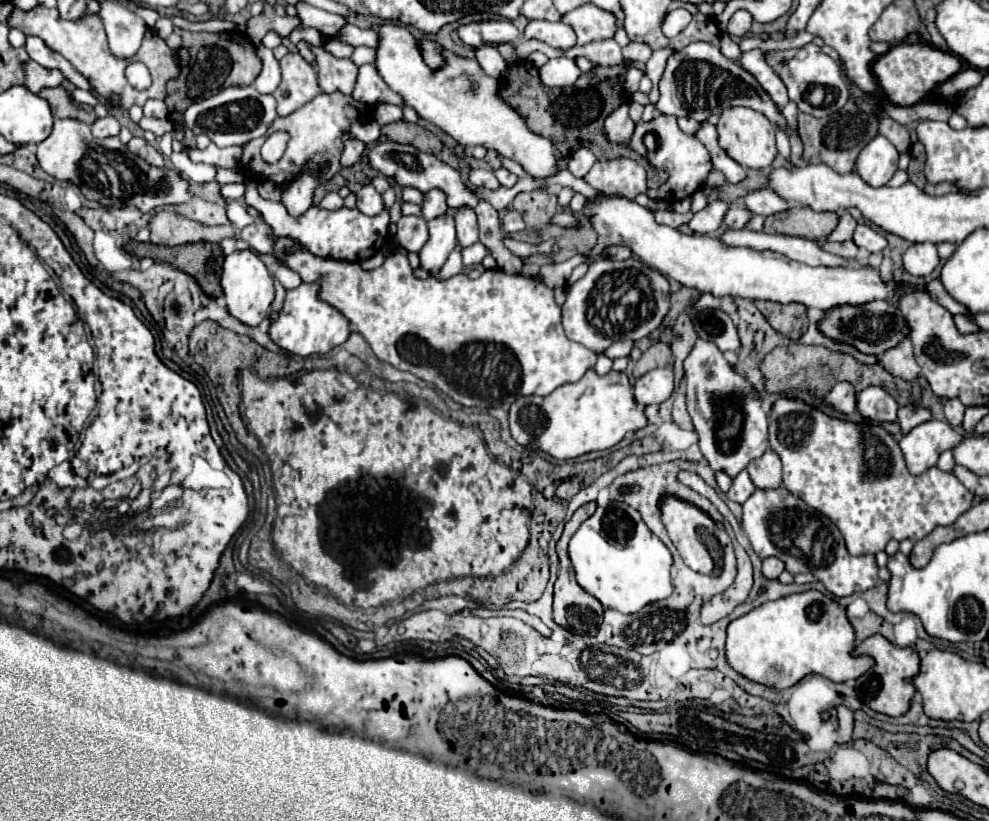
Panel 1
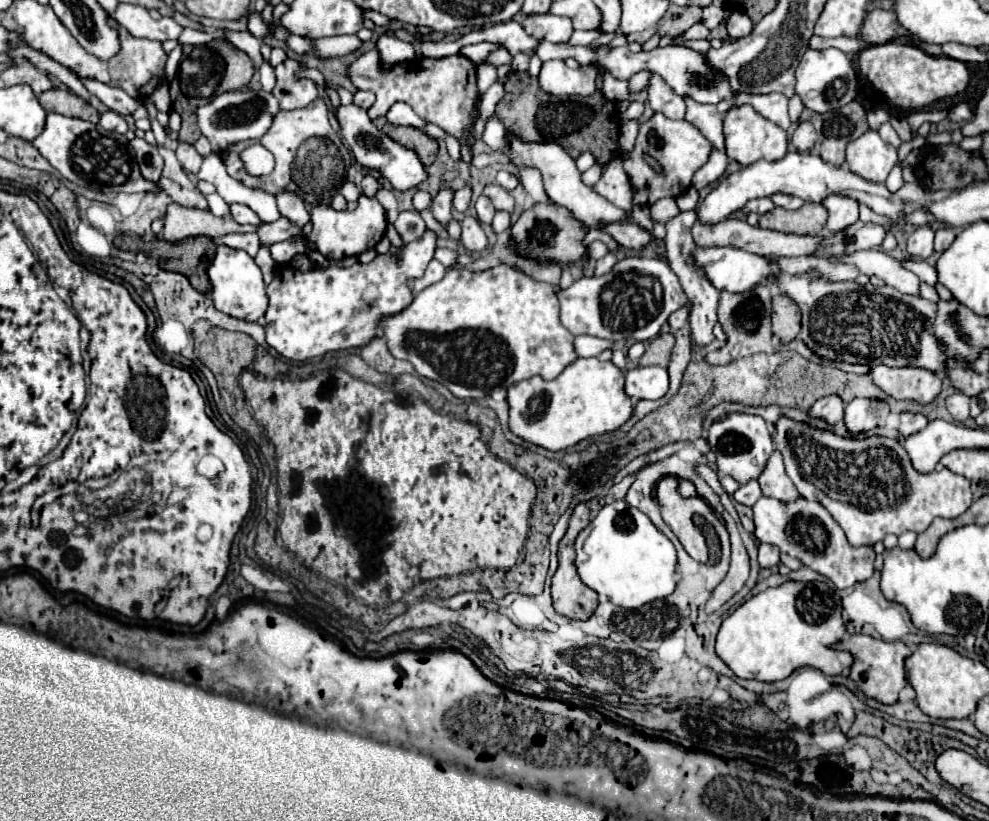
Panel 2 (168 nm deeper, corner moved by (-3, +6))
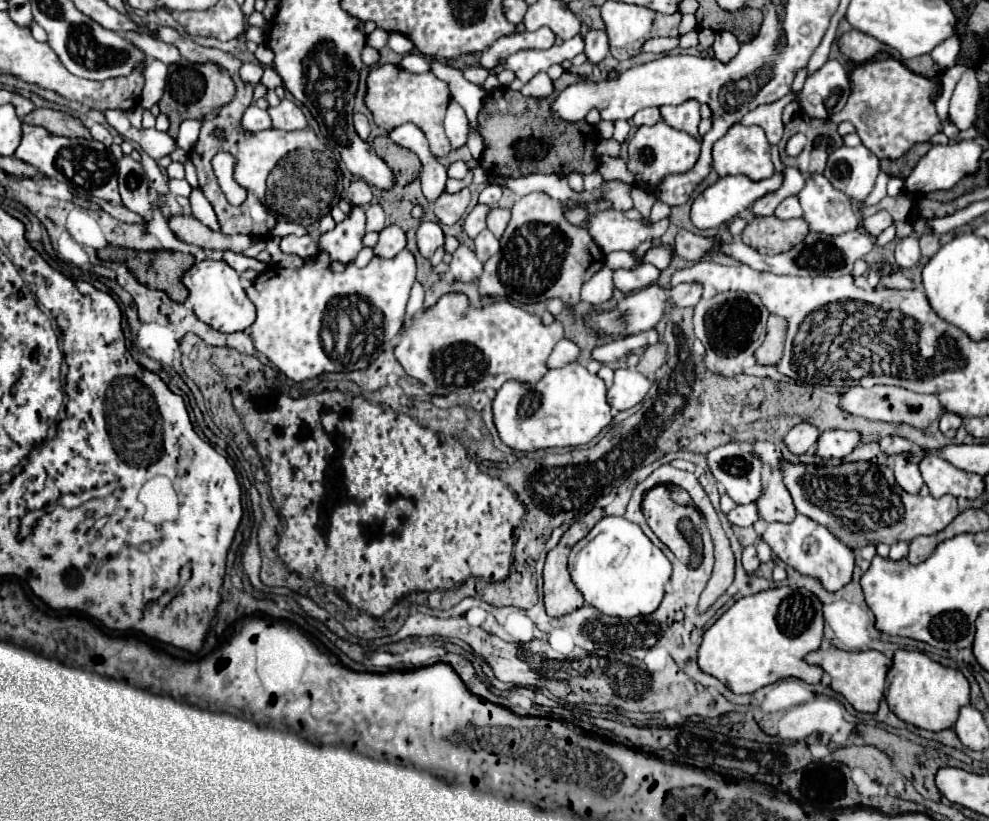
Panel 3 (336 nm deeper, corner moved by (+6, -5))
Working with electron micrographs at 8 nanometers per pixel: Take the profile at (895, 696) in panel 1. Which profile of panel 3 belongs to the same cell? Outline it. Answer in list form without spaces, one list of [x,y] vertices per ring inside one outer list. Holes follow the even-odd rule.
[[[824,647],[818,651],[812,651],[804,657],[806,663],[810,665],[820,665],[826,675],[830,675],[830,687],[840,693],[858,713],[876,713],[878,703],[884,697],[886,691],[886,673],[892,665],[892,659],[888,659],[880,651],[840,651],[836,647]]]

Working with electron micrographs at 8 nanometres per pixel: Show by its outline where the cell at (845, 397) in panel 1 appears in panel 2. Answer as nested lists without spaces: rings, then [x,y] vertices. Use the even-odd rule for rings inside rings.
[[[837,394],[823,396],[823,398],[819,398],[819,400],[811,406],[811,416],[823,418],[823,420],[827,420],[829,424],[841,422],[843,416],[845,416],[845,402],[843,402]]]

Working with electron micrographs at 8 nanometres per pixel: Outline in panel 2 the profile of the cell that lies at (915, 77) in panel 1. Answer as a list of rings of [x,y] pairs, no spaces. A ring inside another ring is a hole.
[[[897,42],[867,46],[859,54],[859,68],[863,74],[867,74],[869,82],[879,92],[883,92],[895,106],[899,106],[903,110],[925,108],[943,96],[953,96],[953,94],[965,90],[965,84],[969,80],[969,76],[965,74],[969,70],[963,62],[947,58],[947,56],[935,58],[935,56],[925,54],[917,46],[897,44]]]

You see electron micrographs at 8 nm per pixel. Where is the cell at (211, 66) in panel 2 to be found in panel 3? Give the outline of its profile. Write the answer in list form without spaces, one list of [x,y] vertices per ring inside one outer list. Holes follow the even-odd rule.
[[[182,61],[180,65],[172,65],[166,93],[160,101],[160,111],[170,119],[168,135],[170,137],[178,135],[178,125],[182,123],[182,119],[204,119],[214,109],[224,107],[226,103],[230,103],[234,99],[234,93],[236,93],[236,89],[234,89],[234,83],[232,83],[228,71],[224,71],[222,67],[218,67],[214,63],[192,65],[192,63]]]

